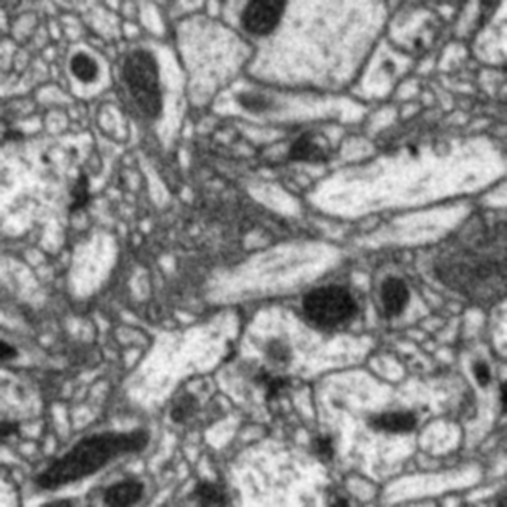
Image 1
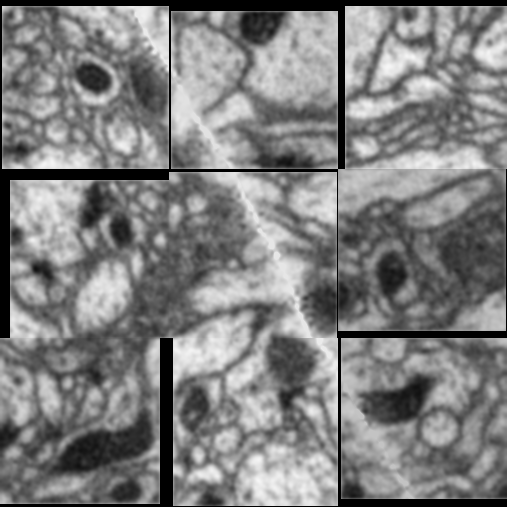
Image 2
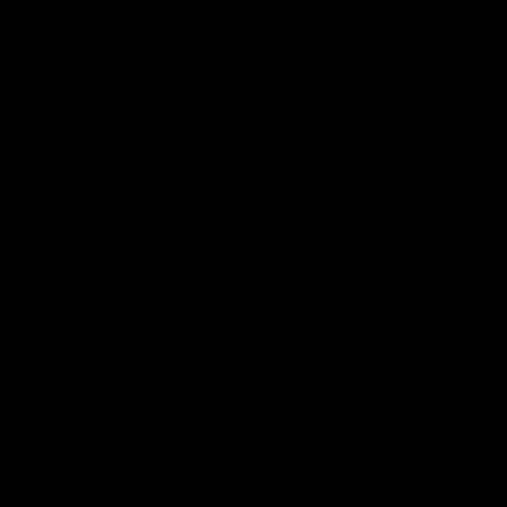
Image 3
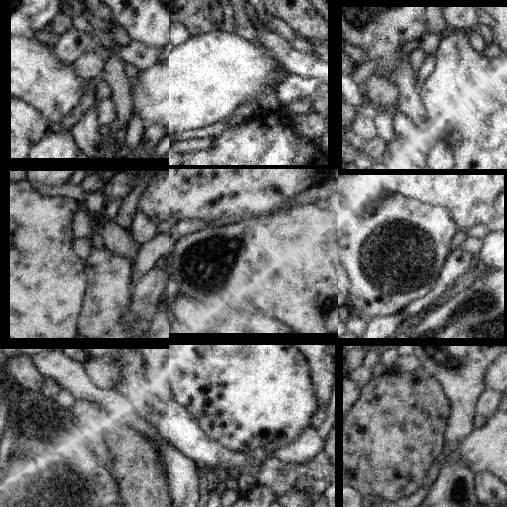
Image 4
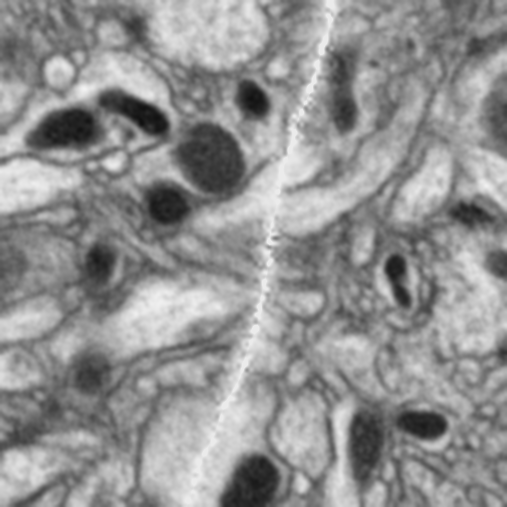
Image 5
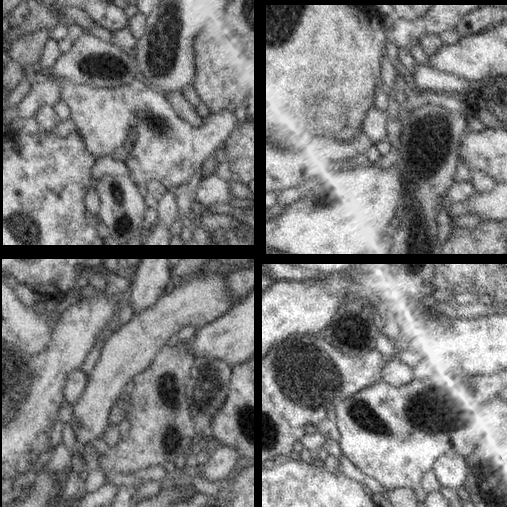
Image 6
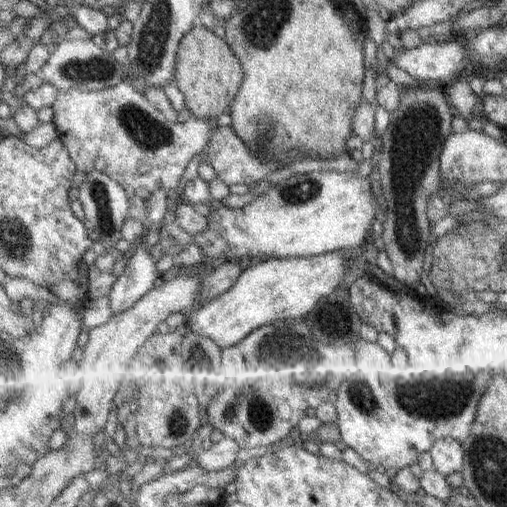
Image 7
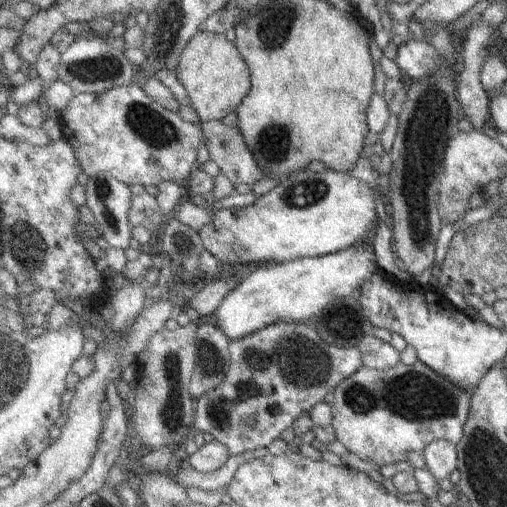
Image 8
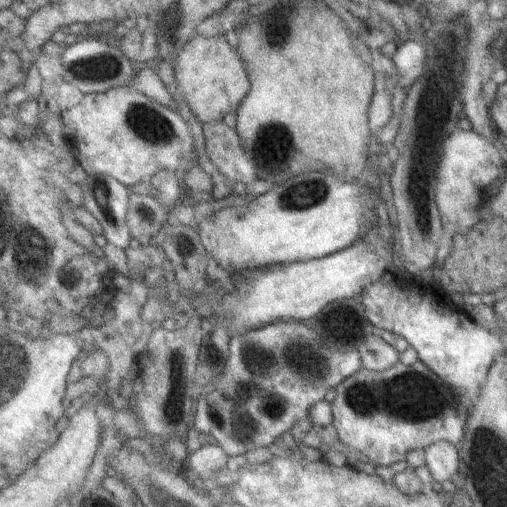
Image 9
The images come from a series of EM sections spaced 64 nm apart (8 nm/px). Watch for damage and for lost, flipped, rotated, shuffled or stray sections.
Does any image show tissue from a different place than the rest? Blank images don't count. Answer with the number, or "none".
4

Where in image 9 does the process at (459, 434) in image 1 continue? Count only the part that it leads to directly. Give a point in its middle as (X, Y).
(444, 461)

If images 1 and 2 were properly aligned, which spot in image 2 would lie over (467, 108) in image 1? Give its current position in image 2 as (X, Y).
(471, 109)

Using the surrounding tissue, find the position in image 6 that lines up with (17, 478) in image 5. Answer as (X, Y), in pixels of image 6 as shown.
(504, 45)

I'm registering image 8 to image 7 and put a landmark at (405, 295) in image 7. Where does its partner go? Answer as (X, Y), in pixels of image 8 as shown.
(413, 294)

